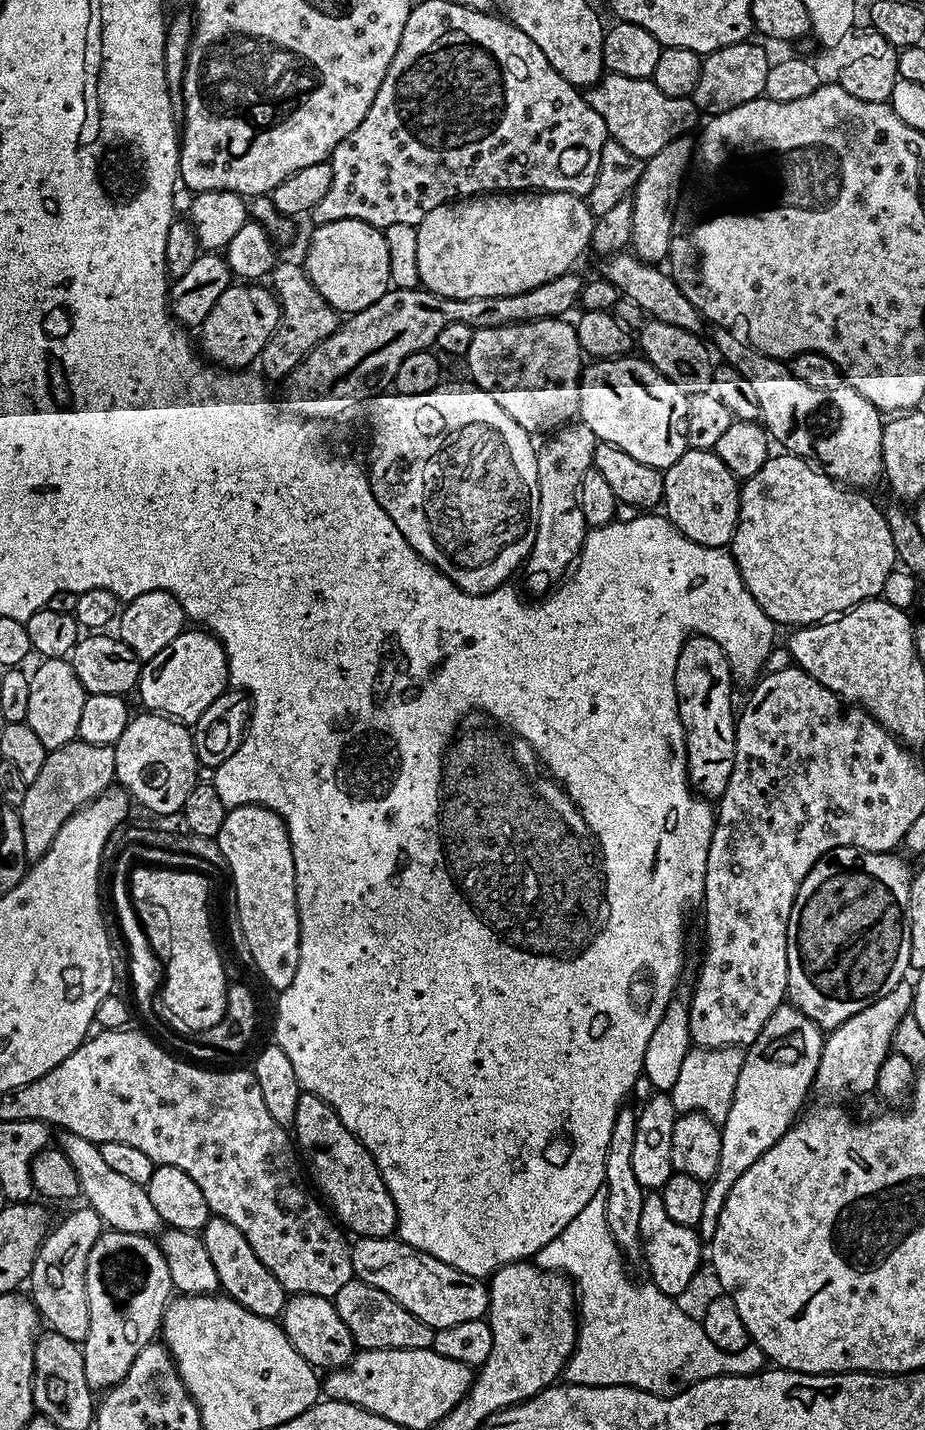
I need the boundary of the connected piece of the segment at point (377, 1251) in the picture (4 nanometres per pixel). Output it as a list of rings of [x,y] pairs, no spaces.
[[[362,1236],[352,1244],[352,1275],[355,1279],[374,1286],[374,1290],[382,1290],[382,1294],[390,1294],[394,1302],[398,1302],[410,1314],[414,1314],[431,1328],[458,1326],[458,1322],[474,1322],[485,1319],[488,1315],[488,1285],[481,1277],[471,1276],[430,1254],[420,1252],[414,1246],[405,1244],[399,1238],[387,1236]]]

